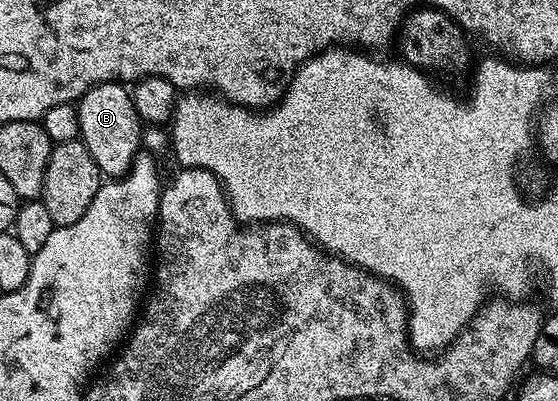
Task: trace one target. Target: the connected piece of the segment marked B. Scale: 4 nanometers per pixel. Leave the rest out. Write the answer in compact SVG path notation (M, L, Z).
M101 82L90 88L76 103L79 116L79 138L95 160L102 175L116 180L129 172L129 165L137 159L141 146L143 123L138 118L130 91L122 83Z

